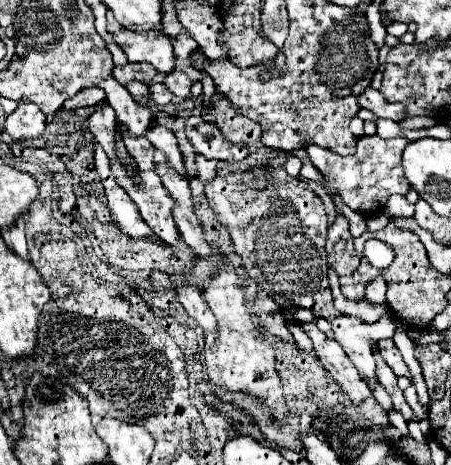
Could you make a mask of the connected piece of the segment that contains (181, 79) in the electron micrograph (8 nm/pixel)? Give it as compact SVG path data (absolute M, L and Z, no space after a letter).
M174 71L170 75L166 75L164 79L164 85L180 99L188 99L190 97L190 87L192 87L192 81L188 79L186 73L182 71Z

